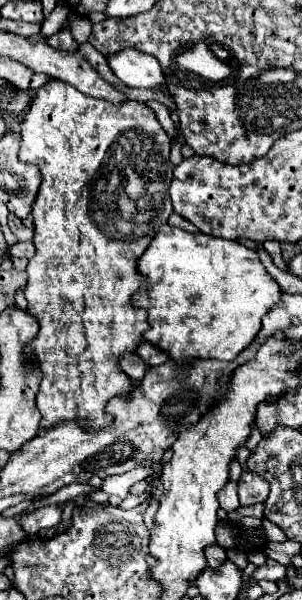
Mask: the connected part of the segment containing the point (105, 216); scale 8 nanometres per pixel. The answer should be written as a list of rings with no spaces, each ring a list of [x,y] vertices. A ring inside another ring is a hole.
[[[51,77],[41,89],[37,89],[37,97],[35,97],[33,105],[29,107],[27,115],[21,121],[19,161],[37,165],[41,175],[43,175],[43,183],[39,187],[35,203],[31,207],[33,225],[35,225],[33,245],[35,245],[37,253],[35,253],[33,259],[29,259],[29,265],[27,265],[29,279],[27,279],[27,285],[25,285],[25,297],[27,297],[27,303],[29,303],[27,309],[31,309],[33,317],[37,317],[39,333],[31,343],[25,345],[25,359],[31,359],[31,361],[25,361],[25,363],[29,367],[39,367],[39,371],[43,373],[41,375],[41,385],[39,385],[39,391],[37,391],[37,407],[39,407],[39,411],[43,415],[41,429],[45,429],[45,431],[59,425],[59,423],[67,423],[67,421],[75,421],[87,433],[105,429],[115,421],[115,417],[105,411],[107,403],[113,397],[123,397],[127,401],[131,399],[131,393],[133,393],[135,385],[133,385],[133,379],[119,367],[119,361],[121,361],[121,357],[125,353],[135,353],[137,351],[139,343],[143,341],[143,333],[149,329],[147,311],[133,307],[131,297],[141,289],[141,285],[145,281],[145,277],[137,269],[137,263],[139,263],[141,255],[147,251],[147,247],[151,245],[151,241],[157,235],[159,227],[165,225],[169,215],[173,213],[173,205],[171,205],[171,197],[169,197],[169,185],[171,185],[171,179],[173,179],[173,163],[169,161],[171,141],[173,139],[161,127],[161,123],[157,121],[153,109],[149,109],[145,103],[139,103],[139,101],[111,103],[111,101],[95,99],[95,97],[83,95],[75,87],[67,85],[65,81],[51,79]]]

